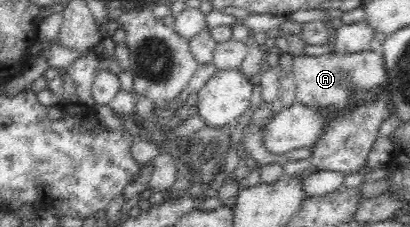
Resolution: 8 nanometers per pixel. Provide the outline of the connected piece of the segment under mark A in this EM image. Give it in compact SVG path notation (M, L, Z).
M368 50L319 56L304 54L293 59L290 73L295 78L297 102L327 110L331 118L335 118L311 148L311 167L305 174L314 170L334 170L347 176L361 170L377 139L380 123L390 116L388 97L379 101L386 84L382 53Z

